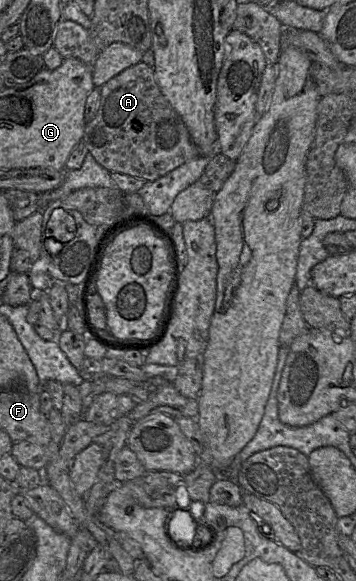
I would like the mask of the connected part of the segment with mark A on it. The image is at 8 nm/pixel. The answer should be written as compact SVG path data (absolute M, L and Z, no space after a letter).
M140 61L112 77L99 89L99 108L95 117L85 124L82 142L96 162L109 172L127 174L152 182L200 155L183 120L162 94L153 67Z

